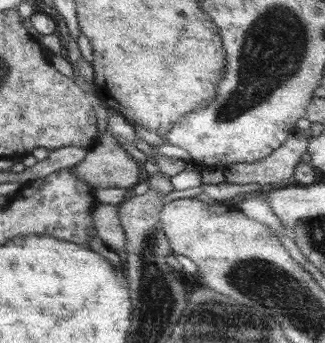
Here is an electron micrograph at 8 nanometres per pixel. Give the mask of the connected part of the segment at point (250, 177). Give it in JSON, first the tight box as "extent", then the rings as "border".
{"extent":[223,129,308,184],"border":[[[295,129],[267,158],[257,162],[234,162],[223,167],[231,184],[279,184],[293,176],[293,170],[308,149],[308,134]]]}

